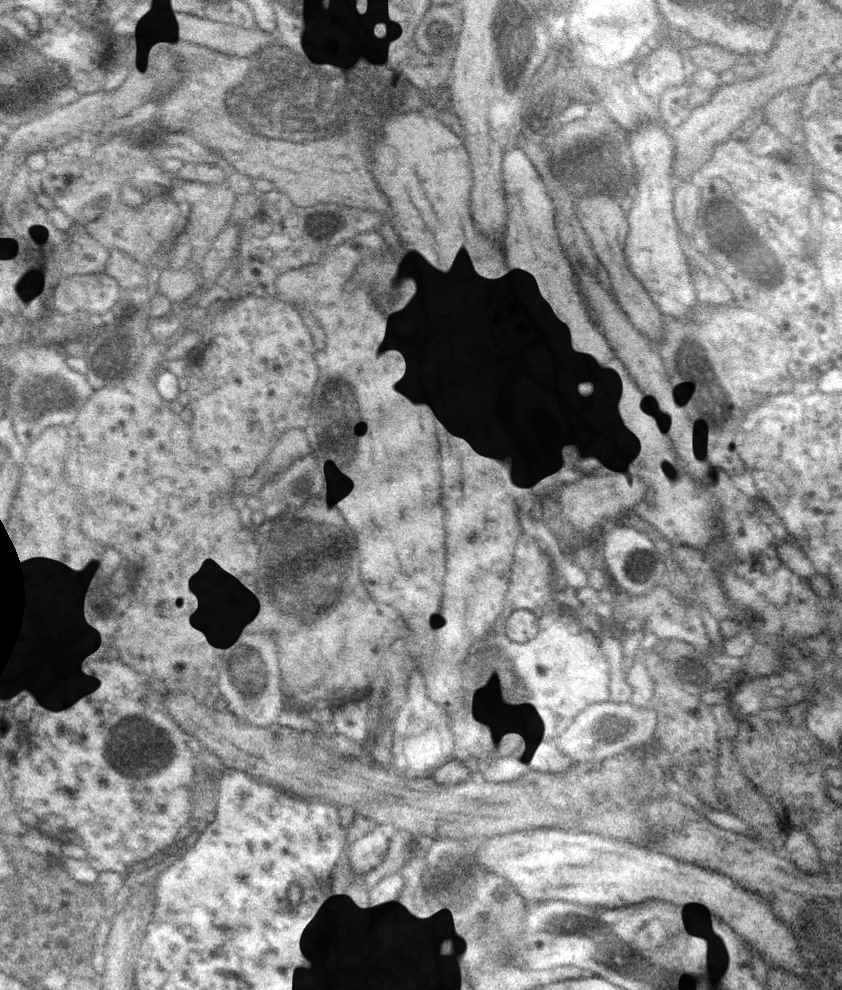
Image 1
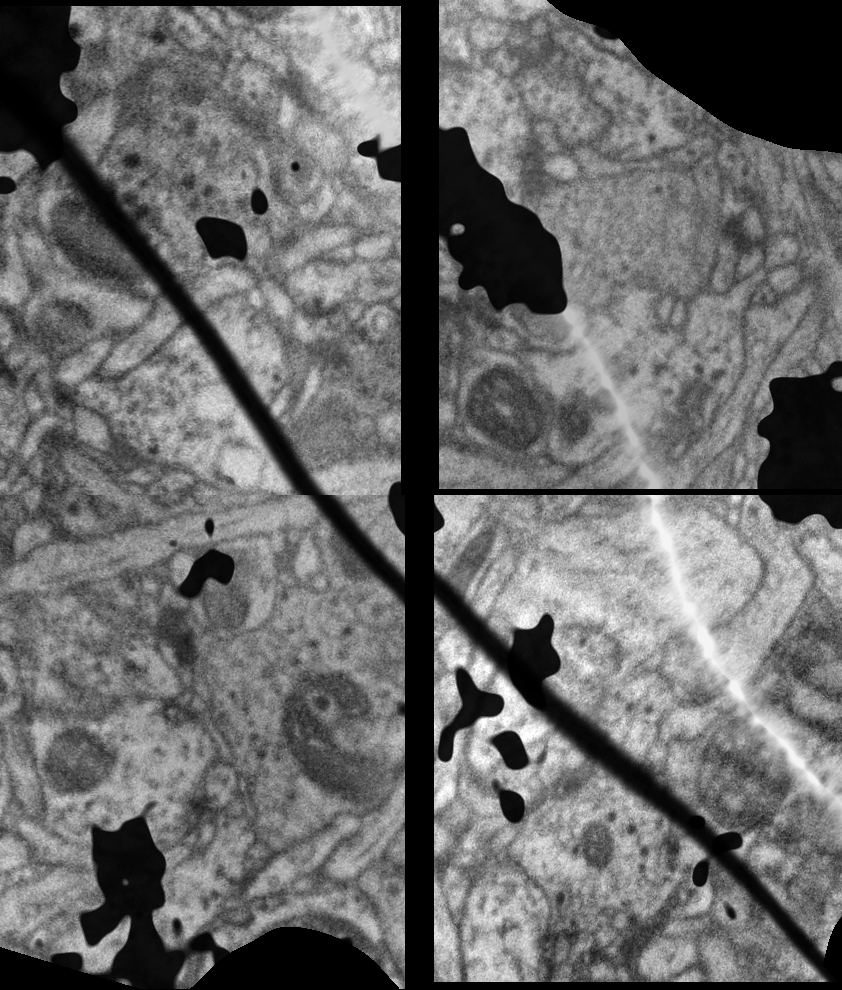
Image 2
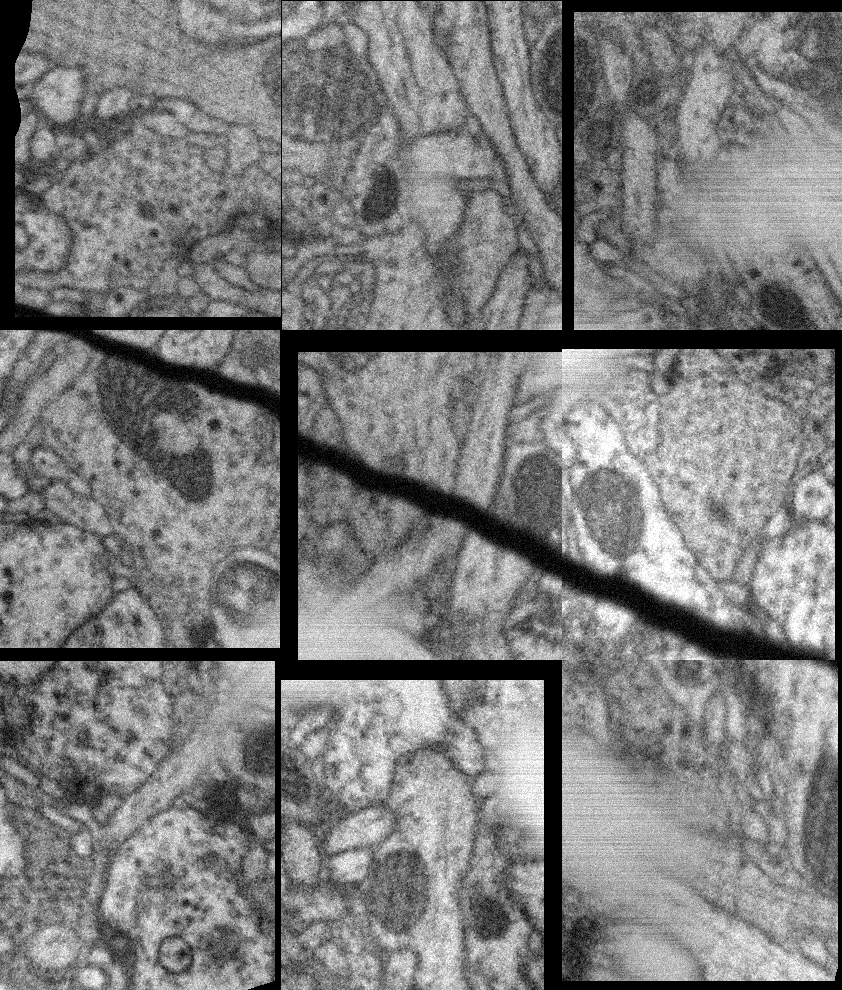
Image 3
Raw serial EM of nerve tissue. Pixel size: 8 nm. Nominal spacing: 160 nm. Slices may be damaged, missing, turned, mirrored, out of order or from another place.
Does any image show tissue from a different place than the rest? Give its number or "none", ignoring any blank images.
none

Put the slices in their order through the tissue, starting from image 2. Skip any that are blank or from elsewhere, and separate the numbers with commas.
2, 3, 1

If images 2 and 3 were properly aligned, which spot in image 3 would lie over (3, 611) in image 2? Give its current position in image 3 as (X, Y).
(128, 796)

